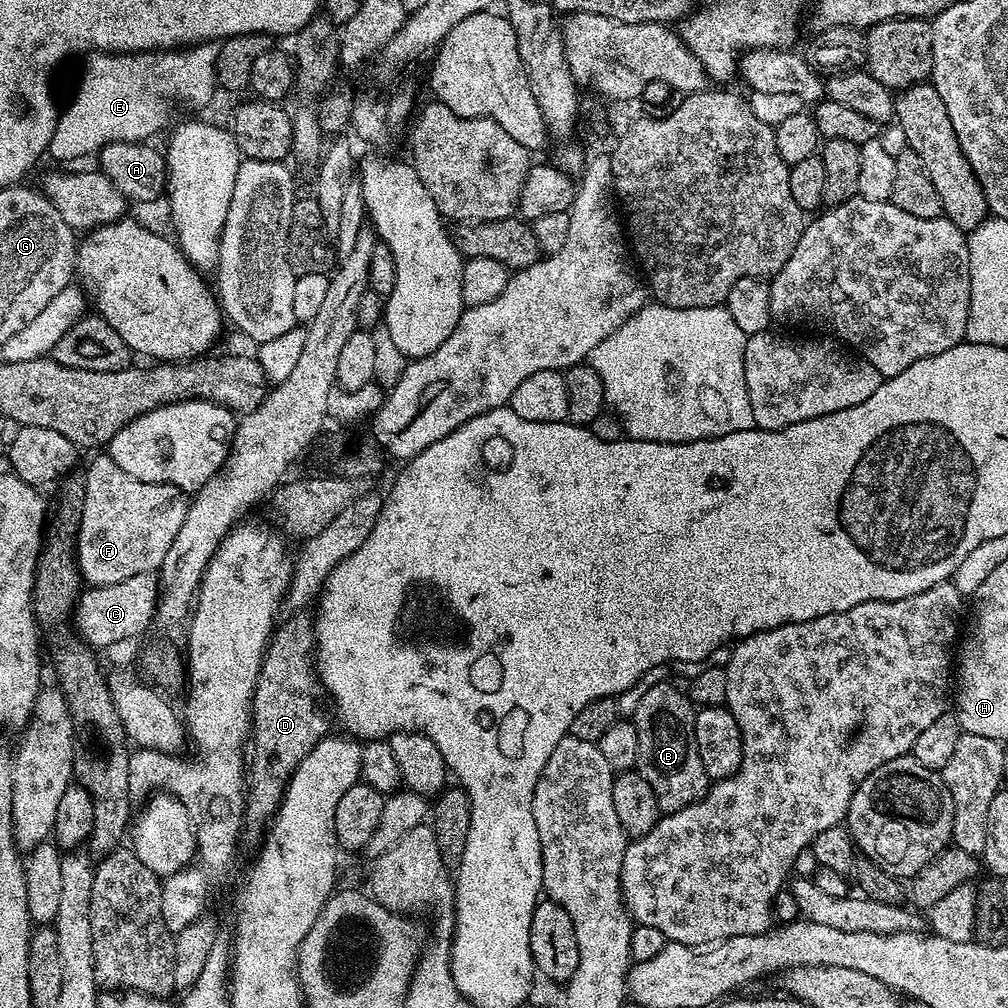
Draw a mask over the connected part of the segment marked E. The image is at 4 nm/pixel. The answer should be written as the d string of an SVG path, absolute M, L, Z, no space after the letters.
M205 42L194 44L186 48L175 50L157 50L155 52L93 52L83 61L84 69L80 72L80 81L76 84L76 93L72 96L72 104L63 105L62 111L56 117L56 129L48 143L47 155L53 156L57 162L63 162L70 158L81 157L82 154L99 153L100 149L105 148L107 144L114 142L126 142L127 144L139 144L147 141L148 136L152 136L168 120L168 108L164 105L164 100L181 100L184 104L193 104L194 107L200 108L203 104L208 104L212 100L212 95L218 92L216 83L216 59L218 58L218 47L215 43Z

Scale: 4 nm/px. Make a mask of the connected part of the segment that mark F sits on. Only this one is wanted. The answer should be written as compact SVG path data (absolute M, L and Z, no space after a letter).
M93 456L96 457L89 462L88 472L83 473L84 505L80 532L76 535L76 562L80 565L83 583L102 588L126 582L126 578L134 578L134 574L155 573L162 558L166 558L166 550L170 550L178 530L182 530L189 501L172 484L143 484L138 482L138 478L130 478L130 474L126 474L126 470L122 470L111 456Z

